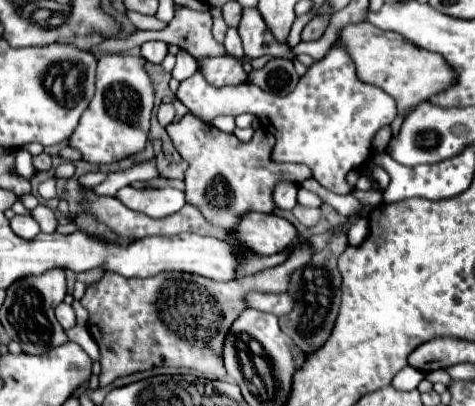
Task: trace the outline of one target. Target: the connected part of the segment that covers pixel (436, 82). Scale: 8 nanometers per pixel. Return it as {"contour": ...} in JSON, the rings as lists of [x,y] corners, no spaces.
{"contour":[[[365,22],[349,24],[341,30],[337,40],[343,42],[347,52],[353,56],[353,62],[357,66],[357,76],[367,84],[379,86],[381,90],[385,90],[397,100],[399,114],[391,122],[393,136],[397,136],[399,132],[399,126],[403,122],[401,116],[405,110],[409,110],[411,106],[417,106],[423,100],[429,100],[439,92],[445,92],[457,80],[457,72],[437,52],[421,50],[413,42],[407,42],[405,38],[401,38],[399,34],[383,32],[373,24],[365,24]]]}

